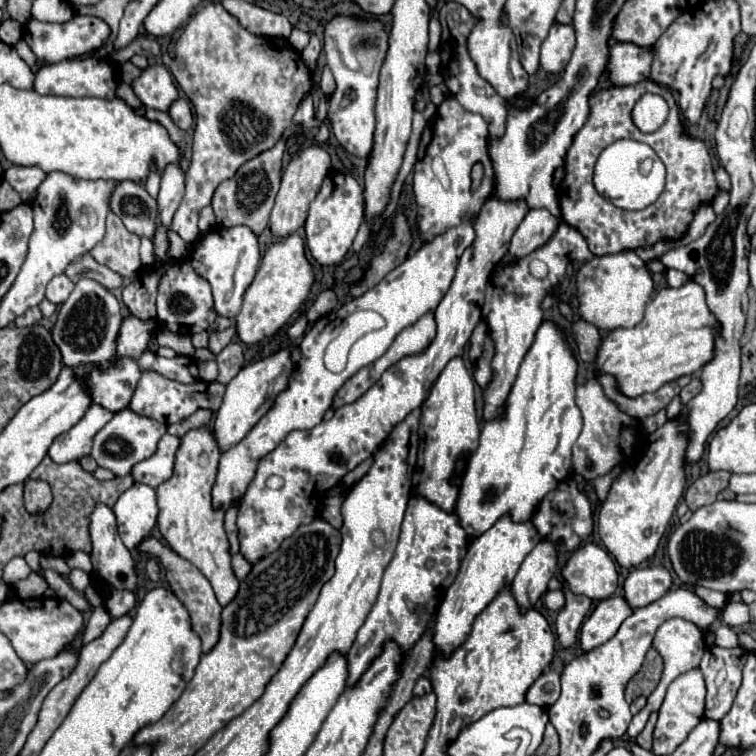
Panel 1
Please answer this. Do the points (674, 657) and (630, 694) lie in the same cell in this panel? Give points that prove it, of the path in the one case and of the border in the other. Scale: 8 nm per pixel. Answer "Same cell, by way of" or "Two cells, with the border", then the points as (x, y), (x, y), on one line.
Two cells, with the border (647, 694), (653, 692), (657, 688), (657, 685), (659, 684), (659, 681), (661, 680), (664, 671), (663, 658), (661, 657), (661, 654), (652, 646)

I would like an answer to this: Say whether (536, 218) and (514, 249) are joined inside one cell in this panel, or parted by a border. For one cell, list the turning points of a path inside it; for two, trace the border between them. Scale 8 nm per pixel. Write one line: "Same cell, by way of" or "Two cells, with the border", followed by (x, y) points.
Same cell, by way of (527, 237)

